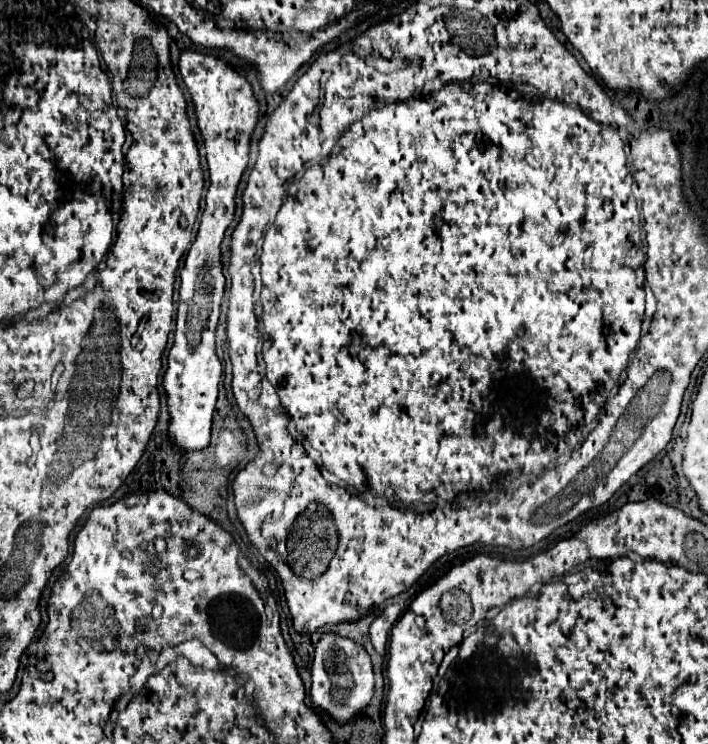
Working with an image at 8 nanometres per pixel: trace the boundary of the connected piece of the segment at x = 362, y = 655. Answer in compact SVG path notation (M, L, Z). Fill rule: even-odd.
M325 633L315 647L311 679L313 679L311 685L313 705L329 713L337 725L345 725L351 717L361 713L375 693L375 677L367 651L355 641L333 633Z

